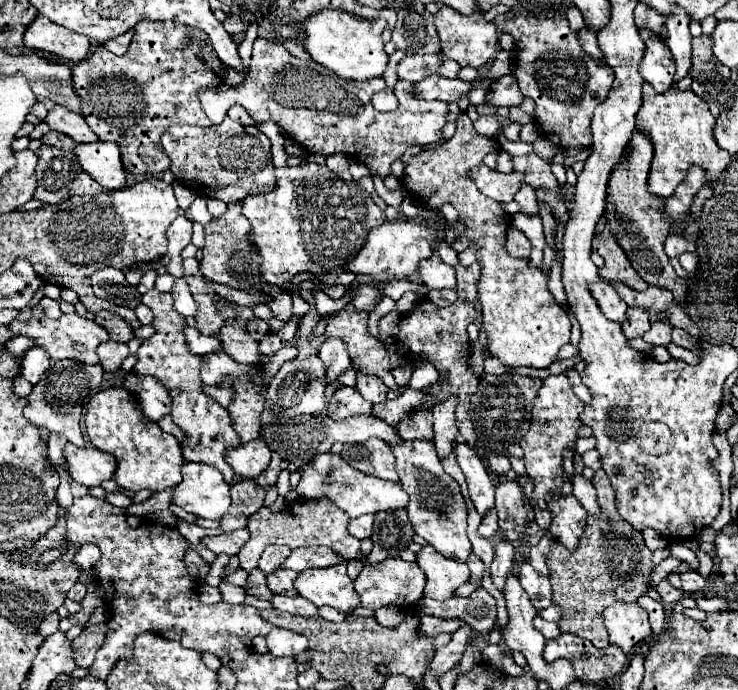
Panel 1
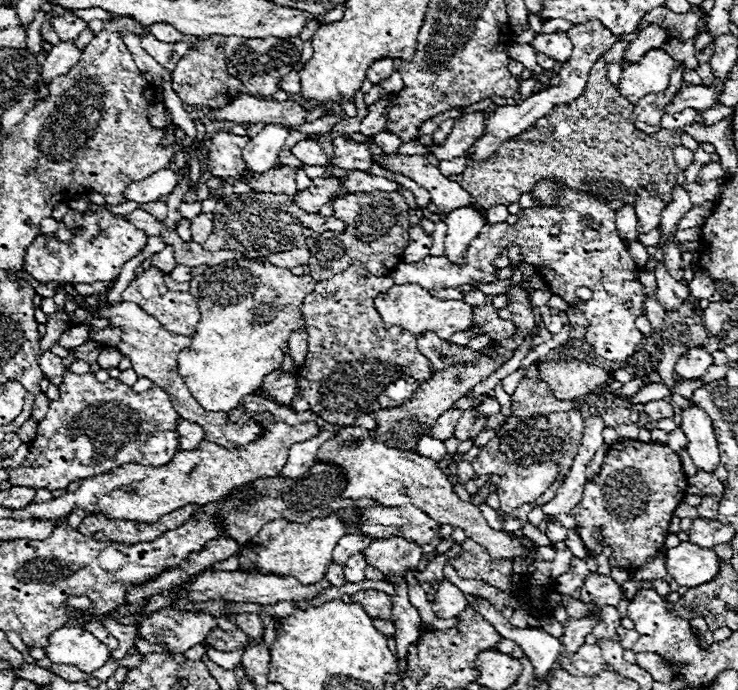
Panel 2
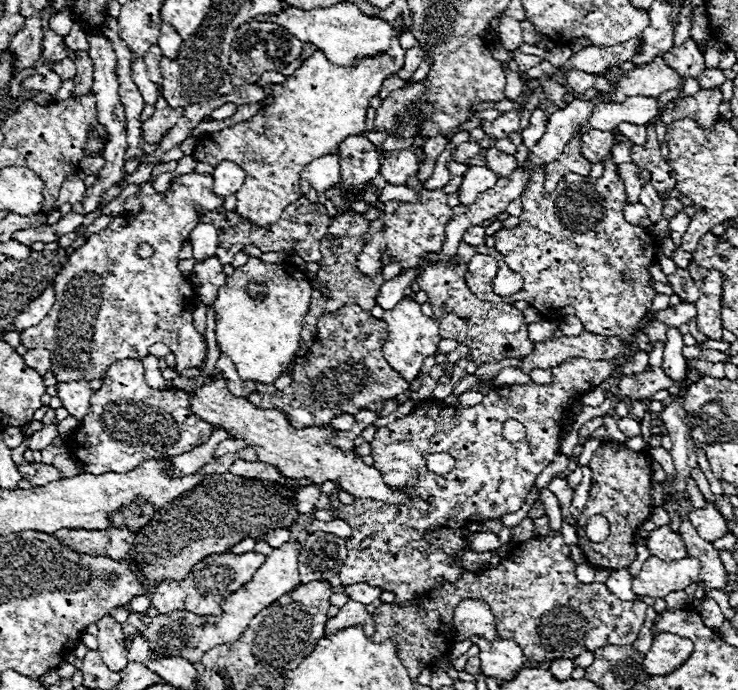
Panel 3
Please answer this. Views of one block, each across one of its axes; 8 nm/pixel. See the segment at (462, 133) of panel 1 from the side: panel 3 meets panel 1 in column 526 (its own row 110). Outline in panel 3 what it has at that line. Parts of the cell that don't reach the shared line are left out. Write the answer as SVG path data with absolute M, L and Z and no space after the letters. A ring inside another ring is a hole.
M396 32L388 52L360 58L342 68L334 66L324 52L316 50L284 84L270 86L274 102L260 108L256 116L198 138L192 154L198 162L216 166L222 160L232 160L248 172L246 182L240 192L236 192L236 210L242 218L258 226L276 222L282 210L302 196L298 184L302 168L320 156L336 154L346 136L356 136L366 130L370 98L378 94L382 82L390 74L398 74L404 66L406 50L398 42L400 34L402 32Z

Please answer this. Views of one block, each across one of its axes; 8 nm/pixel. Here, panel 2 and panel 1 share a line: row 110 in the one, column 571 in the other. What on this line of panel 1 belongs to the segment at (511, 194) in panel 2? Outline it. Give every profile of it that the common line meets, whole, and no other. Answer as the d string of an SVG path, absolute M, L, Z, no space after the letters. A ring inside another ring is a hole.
M598 470L592 478L596 498L600 504L600 516L586 518L586 532L576 546L576 552L568 552L560 542L552 542L546 554L552 602L562 608L558 628L562 632L578 634L590 640L598 648L608 646L608 630L604 626L604 608L614 602L638 602L650 590L650 574L656 570L652 564L652 552L646 548L642 532L636 532L616 510L616 494L604 470Z

